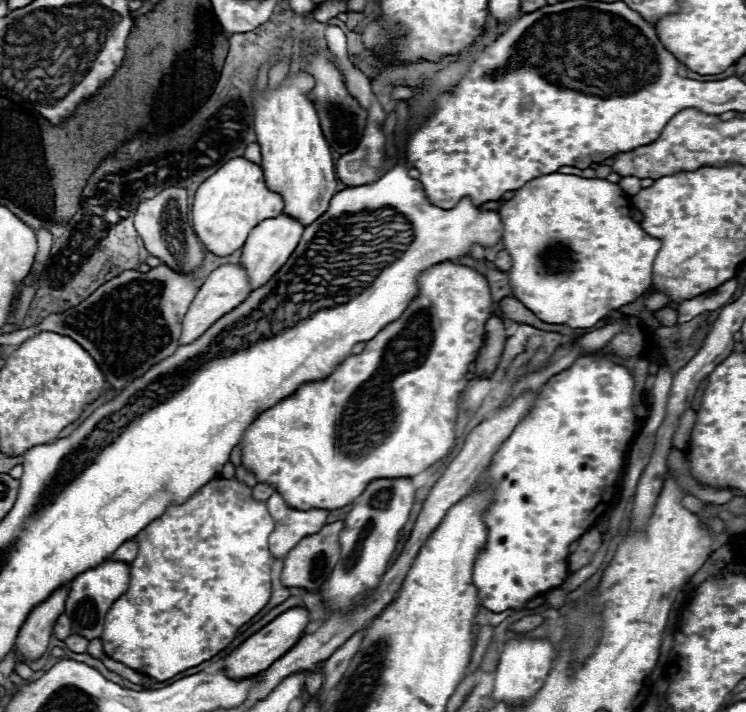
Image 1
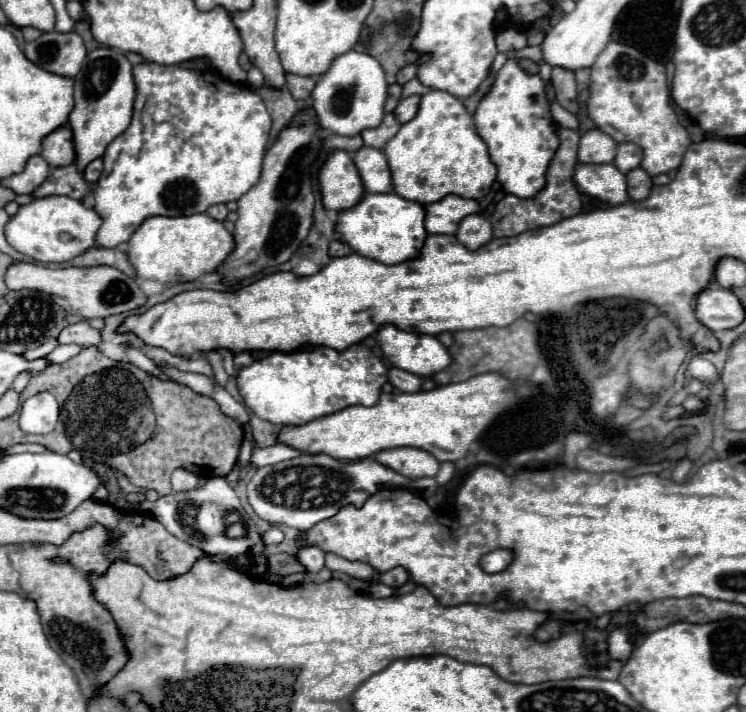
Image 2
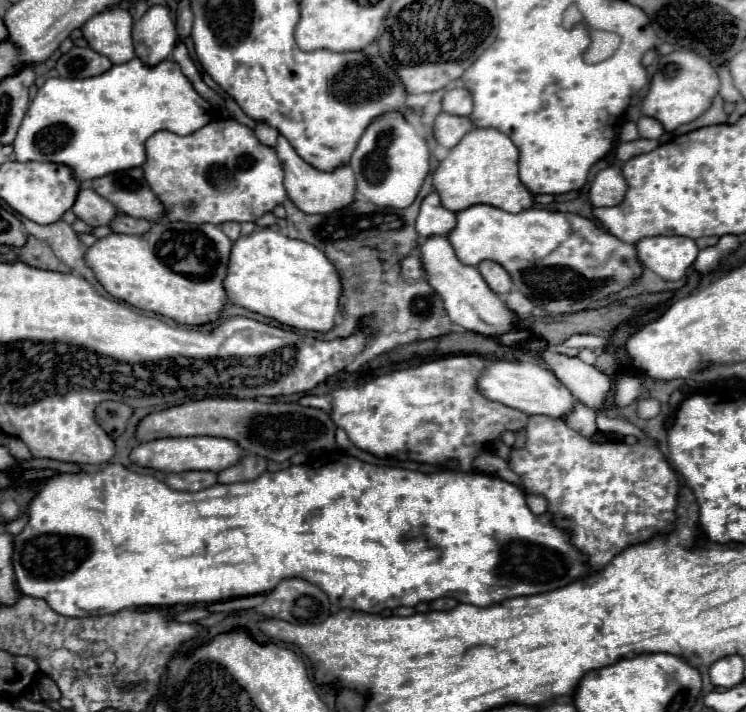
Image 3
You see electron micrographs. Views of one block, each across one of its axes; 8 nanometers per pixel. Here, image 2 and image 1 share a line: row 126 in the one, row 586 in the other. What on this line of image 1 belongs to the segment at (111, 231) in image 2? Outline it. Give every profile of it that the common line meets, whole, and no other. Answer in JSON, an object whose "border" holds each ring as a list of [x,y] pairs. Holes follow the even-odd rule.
{"border":[[[216,476],[184,504],[168,506],[162,516],[152,520],[134,538],[138,542],[138,554],[128,564],[130,586],[108,610],[100,636],[104,654],[156,682],[166,682],[228,648],[238,628],[268,604],[272,566],[268,536],[272,528],[274,520],[266,504],[252,498],[252,488],[236,478],[224,480]]]}

